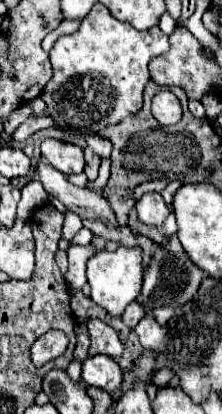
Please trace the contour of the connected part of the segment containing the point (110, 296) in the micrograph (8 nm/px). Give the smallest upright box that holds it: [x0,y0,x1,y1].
[86,246,142,316]

